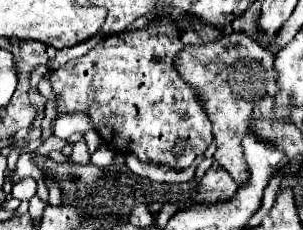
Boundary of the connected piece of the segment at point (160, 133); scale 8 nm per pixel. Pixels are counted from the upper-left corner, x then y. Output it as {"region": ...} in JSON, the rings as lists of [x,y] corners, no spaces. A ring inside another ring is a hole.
{"region":[[[149,25],[143,29],[105,37],[85,57],[69,61],[67,65],[51,71],[49,81],[57,97],[57,113],[87,113],[91,119],[91,127],[99,133],[99,137],[109,149],[115,149],[119,153],[133,153],[137,157],[147,157],[153,165],[165,165],[173,171],[183,171],[193,163],[195,157],[204,154],[213,137],[211,121],[201,109],[197,95],[193,95],[193,91],[173,69],[173,57],[185,45],[209,43],[217,37],[221,37],[221,31],[211,25],[191,25],[189,29],[179,29],[175,25]],[[179,139],[185,143],[183,155],[173,153],[173,147]]]}

